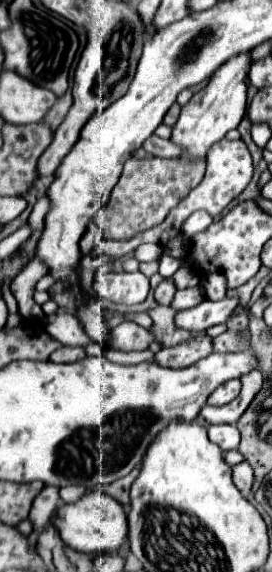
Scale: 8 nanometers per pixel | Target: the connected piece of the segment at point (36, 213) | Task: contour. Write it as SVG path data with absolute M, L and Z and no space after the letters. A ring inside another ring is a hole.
M44 195L44 197L38 199L38 203L34 205L34 209L30 213L30 219L28 219L32 223L32 231L38 231L44 225L44 217L46 217L48 209L50 209L50 197Z

